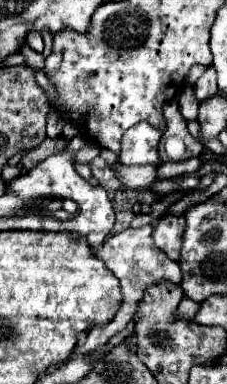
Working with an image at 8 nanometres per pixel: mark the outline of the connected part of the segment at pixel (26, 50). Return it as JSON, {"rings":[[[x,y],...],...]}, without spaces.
{"rings":[[[22,43],[22,51],[20,51],[20,53],[24,55],[28,67],[34,67],[34,69],[42,69],[42,67],[44,67],[44,55],[32,51],[26,43]]]}

